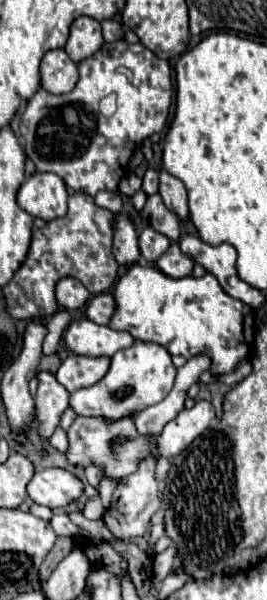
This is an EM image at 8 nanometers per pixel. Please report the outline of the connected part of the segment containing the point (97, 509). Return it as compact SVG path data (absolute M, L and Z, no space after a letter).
M89 499L85 509L83 509L83 515L87 519L101 519L103 517L103 505L99 499Z

